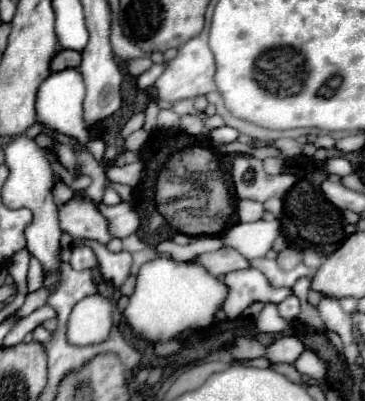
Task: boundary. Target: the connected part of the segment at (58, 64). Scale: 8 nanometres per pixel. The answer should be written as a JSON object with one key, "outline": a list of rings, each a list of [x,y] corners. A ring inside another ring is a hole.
{"outline":[[[59,51],[53,61],[51,69],[53,71],[63,71],[63,69],[75,69],[81,63],[81,53],[79,51]]]}

